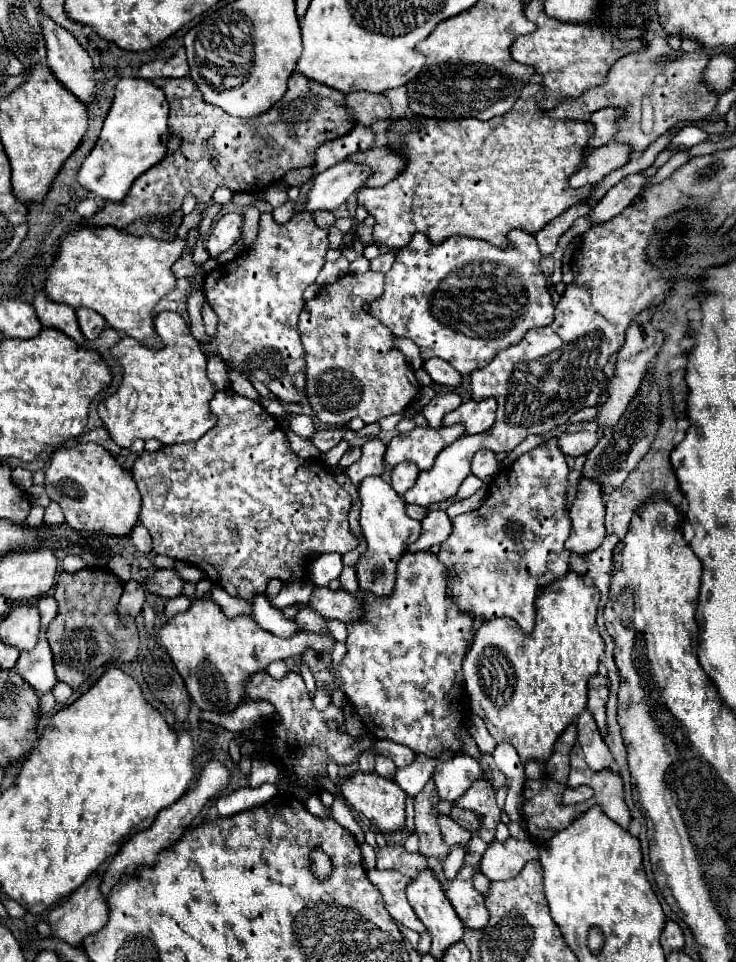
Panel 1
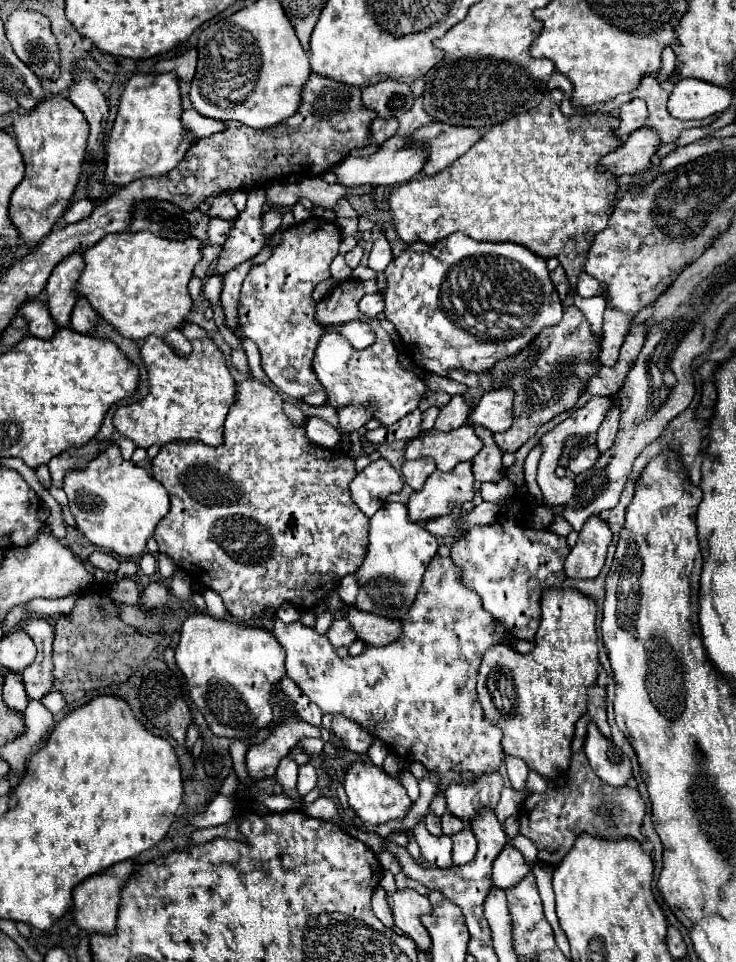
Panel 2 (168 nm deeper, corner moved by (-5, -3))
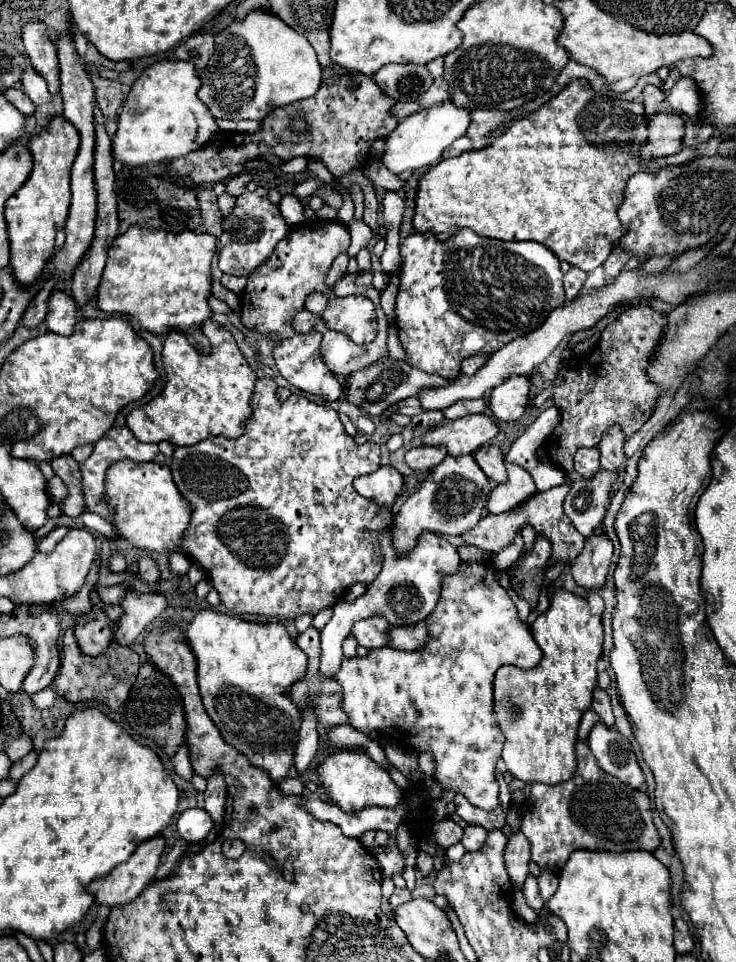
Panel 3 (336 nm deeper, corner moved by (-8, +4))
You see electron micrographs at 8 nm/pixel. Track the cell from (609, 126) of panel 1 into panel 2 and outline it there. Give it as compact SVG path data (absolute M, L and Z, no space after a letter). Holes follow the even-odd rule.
M632 99L628 101L626 105L620 107L620 127L616 131L618 137L628 137L630 133L634 133L636 129L644 127L646 125L646 119L648 119L648 107L642 99Z

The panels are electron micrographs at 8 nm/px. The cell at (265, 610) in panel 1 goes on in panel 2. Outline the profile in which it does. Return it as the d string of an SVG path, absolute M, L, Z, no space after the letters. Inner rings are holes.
M440 555L430 561L414 607L410 607L402 627L404 631L400 641L386 647L366 645L362 655L348 655L344 659L338 657L326 635L316 633L300 621L284 625L276 619L272 633L286 649L286 671L290 679L310 701L314 701L324 713L342 715L362 725L372 737L386 741L386 745L404 761L422 763L428 771L438 775L440 789L448 789L450 783L472 783L474 777L498 771L500 763L504 761L500 747L502 731L494 727L482 711L476 695L476 677L484 653L498 643L514 647L516 637L512 635L512 639L508 639L504 635L508 629L484 611L478 593L470 591L470 587L462 583L462 571L450 557Z

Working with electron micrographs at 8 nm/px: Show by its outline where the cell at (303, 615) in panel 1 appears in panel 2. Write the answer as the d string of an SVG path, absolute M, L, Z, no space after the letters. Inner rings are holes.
M340 619L338 623L332 623L332 627L328 629L326 635L336 649L338 647L350 647L354 641L358 641L358 635L352 631L352 625L346 619Z

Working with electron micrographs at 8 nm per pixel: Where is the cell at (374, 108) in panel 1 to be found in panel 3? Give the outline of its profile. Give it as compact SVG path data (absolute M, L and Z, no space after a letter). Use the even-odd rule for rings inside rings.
M389 64L381 68L373 78L377 86L395 102L419 100L419 96L429 90L433 82L427 68L417 64Z

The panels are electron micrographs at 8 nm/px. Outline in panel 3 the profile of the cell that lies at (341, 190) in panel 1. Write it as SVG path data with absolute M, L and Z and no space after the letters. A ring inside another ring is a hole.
M449 100L425 108L421 112L415 112L405 120L401 120L397 128L385 138L385 152L381 154L381 162L393 174L399 174L403 170L425 170L441 160L443 150L451 146L457 138L461 138L467 126L469 126L469 110L457 108Z

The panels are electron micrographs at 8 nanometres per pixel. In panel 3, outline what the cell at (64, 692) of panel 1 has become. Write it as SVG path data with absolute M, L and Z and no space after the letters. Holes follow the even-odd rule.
M43 688L41 692L33 694L31 698L33 698L33 704L35 704L37 708L47 710L47 708L51 708L51 706L55 704L55 690L53 690L53 688Z

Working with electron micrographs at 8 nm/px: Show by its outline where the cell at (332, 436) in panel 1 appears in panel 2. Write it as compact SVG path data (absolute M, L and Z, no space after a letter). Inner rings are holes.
M366 405L340 407L338 411L340 411L340 429L344 431L344 437L346 433L364 427L374 417L374 407L366 407Z

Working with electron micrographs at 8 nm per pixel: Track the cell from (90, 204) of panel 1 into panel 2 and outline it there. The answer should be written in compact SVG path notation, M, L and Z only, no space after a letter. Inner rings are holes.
M80 199L80 201L76 201L76 203L67 210L63 219L66 225L78 223L78 221L90 217L92 209L94 209L94 205L92 205L88 199Z

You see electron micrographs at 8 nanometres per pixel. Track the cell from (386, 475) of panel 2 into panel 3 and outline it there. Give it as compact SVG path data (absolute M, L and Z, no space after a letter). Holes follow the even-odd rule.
M381 466L375 472L357 478L353 484L355 490L367 500L373 500L375 504L391 506L403 488L403 482L405 482L403 476L393 466Z

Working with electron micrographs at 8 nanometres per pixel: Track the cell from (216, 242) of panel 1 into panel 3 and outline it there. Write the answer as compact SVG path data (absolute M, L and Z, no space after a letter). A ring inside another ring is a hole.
M257 188L255 192L245 192L237 198L233 212L223 218L223 234L219 238L219 268L225 274L249 274L259 264L263 264L273 252L275 244L289 232L279 208L269 202L267 190Z

